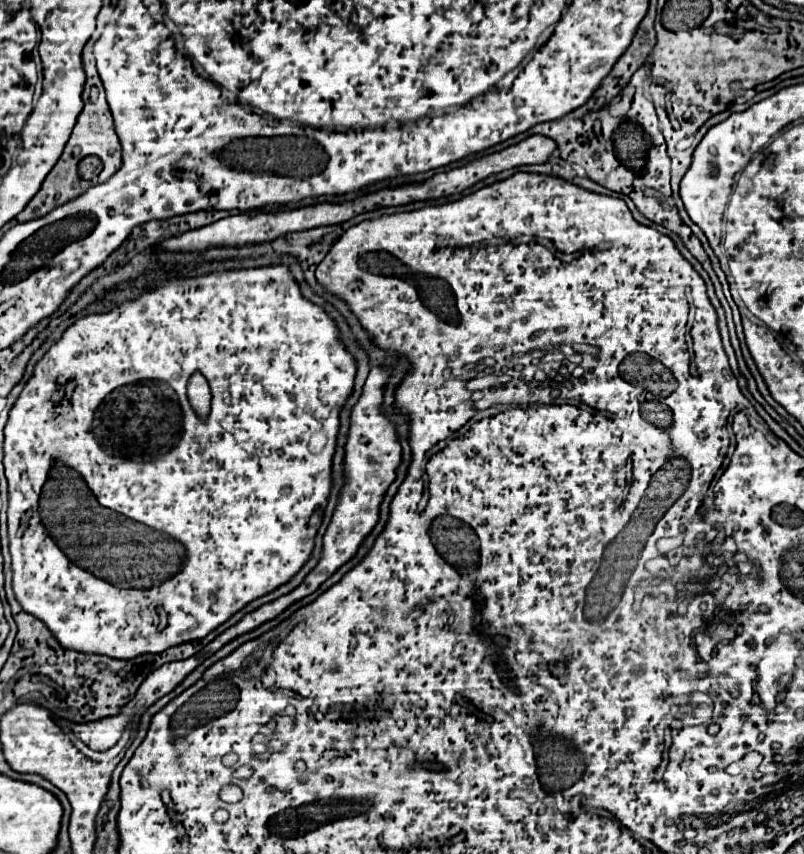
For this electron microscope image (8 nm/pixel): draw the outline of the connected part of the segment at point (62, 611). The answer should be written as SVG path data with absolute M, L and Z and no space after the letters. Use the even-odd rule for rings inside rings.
M286 265L212 273L212 275L202 275L196 279L164 281L152 293L146 293L136 301L118 305L112 311L102 313L102 315L88 315L84 319L78 319L72 327L68 327L64 331L62 339L56 345L52 345L50 351L38 361L32 379L26 383L20 397L16 399L14 407L10 409L10 417L4 427L4 435L6 435L6 439L4 439L4 473L8 479L8 497L10 497L8 539L10 539L10 555L12 555L12 589L14 589L18 603L22 605L22 609L28 611L30 615L38 617L42 623L46 623L46 627L54 633L54 637L60 641L60 645L64 649L74 649L80 653L98 653L98 655L108 655L108 657L116 657L116 659L134 659L142 653L162 653L172 645L180 645L180 643L186 643L192 639L202 639L210 631L214 631L218 625L222 625L226 619L230 619L236 611L240 611L246 603L250 603L250 601L270 593L278 585L286 583L294 573L298 573L298 569L306 563L306 559L312 553L312 545L314 545L318 528L309 525L308 519L314 513L314 509L324 509L326 501L328 501L330 483L332 483L330 481L332 453L334 453L334 441L336 441L338 425L340 425L338 413L352 391L354 375L356 375L354 357L344 349L334 321L324 313L324 309L318 309L316 305L312 305L310 301L306 301L300 295L300 289L298 289L296 281L292 279ZM194 371L200 371L212 387L212 403L208 421L200 421L186 399L186 381ZM122 387L126 387L126 397L120 399L122 413L120 415L108 413L108 417L106 417L106 411L102 411L102 405L110 405L110 401L112 401L110 393L114 389L122 389ZM180 395L184 395L184 399L186 399L186 419L184 419L182 431L180 431L180 411L182 411ZM170 447L172 447L172 451L168 451L168 455L160 455L160 459L154 459L154 453L166 451ZM56 461L70 465L74 471L68 467L54 467L54 471L50 473L50 469ZM14 469L22 471L20 479L16 479L20 485L12 485L12 481L10 481L14 477ZM158 531L176 539L184 547L186 553L182 557L182 563L180 563L180 547L176 547L176 545L168 547L168 537L160 535ZM112 583L116 583L116 585L122 583L122 587L150 587L150 589L122 589Z

